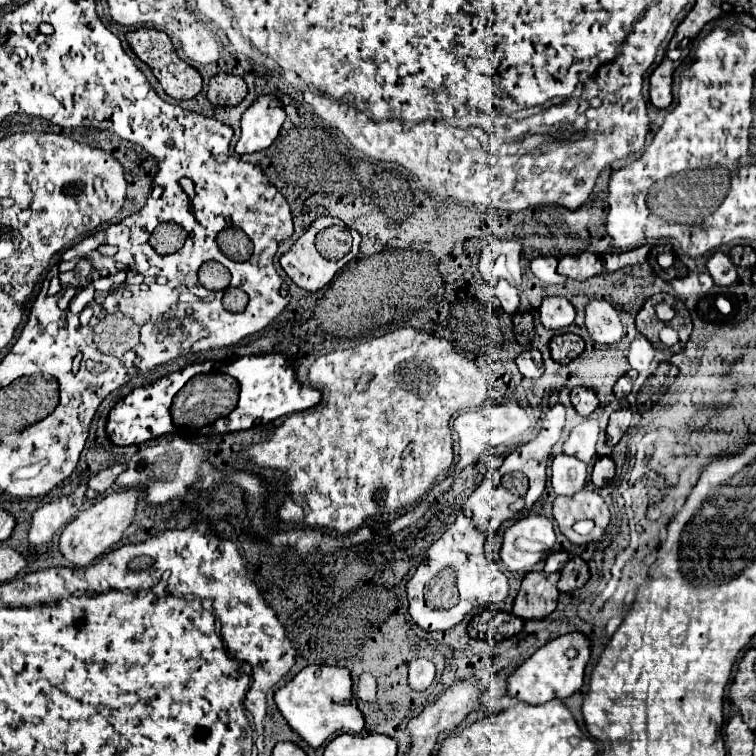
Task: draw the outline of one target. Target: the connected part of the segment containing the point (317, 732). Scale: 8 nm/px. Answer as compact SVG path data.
M311 664L303 668L291 682L275 692L275 702L287 724L313 748L319 748L331 734L363 730L363 714L353 698L353 678L347 668Z

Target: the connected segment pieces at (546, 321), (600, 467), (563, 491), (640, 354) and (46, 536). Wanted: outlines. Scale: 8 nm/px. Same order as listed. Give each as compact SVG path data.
M547 296L539 308L541 322L549 330L565 330L575 320L573 304L563 296Z
M603 456L603 458L599 458L599 460L595 462L595 466L593 466L591 482L595 484L595 488L605 488L605 486L611 482L613 474L615 474L615 464L613 464L613 460L611 460L609 456Z
M559 454L555 456L551 464L551 484L555 494L559 496L571 496L577 490L583 490L585 486L585 464L577 460L575 456Z
M637 334L637 338L631 342L629 356L627 356L631 368L635 368L639 372L647 370L649 364L651 364L651 360L653 360L653 356L655 356L655 348L651 346L651 342L647 342L647 338L643 338L641 334Z
M85 484L79 486L73 494L63 496L57 502L49 502L45 506L41 506L39 510L35 510L33 514L33 522L29 528L29 542L39 546L45 544L53 538L53 534L71 522L71 518L79 512L79 508L85 502Z

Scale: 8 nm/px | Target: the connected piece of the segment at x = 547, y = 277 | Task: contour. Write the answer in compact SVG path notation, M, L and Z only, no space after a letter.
M537 256L531 260L531 272L547 282L547 284L563 284L567 278L557 272L557 258L553 256Z

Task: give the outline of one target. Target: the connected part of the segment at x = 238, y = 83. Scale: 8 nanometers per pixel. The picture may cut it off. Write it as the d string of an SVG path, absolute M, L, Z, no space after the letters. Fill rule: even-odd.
M219 72L211 78L207 100L215 106L235 106L249 94L249 88L241 76Z

